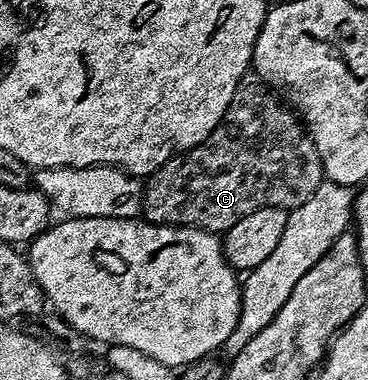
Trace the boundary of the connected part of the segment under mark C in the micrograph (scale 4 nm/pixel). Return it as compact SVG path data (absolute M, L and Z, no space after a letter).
M249 69L238 81L238 89L234 89L222 121L210 137L189 151L180 152L143 180L142 215L147 222L162 227L201 227L203 231L223 233L258 209L282 207L287 212L294 210L314 197L314 189L323 182L322 161L308 130L296 112L277 98L273 88L264 83L255 70Z

